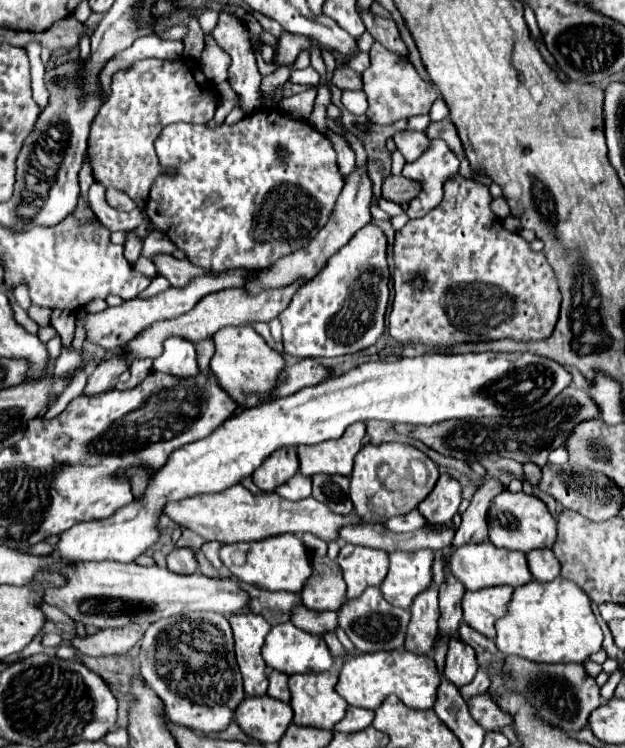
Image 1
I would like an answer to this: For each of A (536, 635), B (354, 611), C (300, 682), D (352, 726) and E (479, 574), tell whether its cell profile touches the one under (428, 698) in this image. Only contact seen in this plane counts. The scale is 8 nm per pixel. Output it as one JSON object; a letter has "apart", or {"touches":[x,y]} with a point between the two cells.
{"A":"apart","B":{"touches":[379,650]},"C":{"touches":[337,692]},"D":{"touches":[362,708]},"E":"apart"}

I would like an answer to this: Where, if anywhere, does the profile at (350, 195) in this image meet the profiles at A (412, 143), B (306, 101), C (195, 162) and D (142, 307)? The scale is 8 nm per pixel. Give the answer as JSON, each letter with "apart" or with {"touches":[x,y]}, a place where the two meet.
{"A":"apart","B":"apart","C":{"touches":[311,239]},"D":{"touches":[245,279]}}

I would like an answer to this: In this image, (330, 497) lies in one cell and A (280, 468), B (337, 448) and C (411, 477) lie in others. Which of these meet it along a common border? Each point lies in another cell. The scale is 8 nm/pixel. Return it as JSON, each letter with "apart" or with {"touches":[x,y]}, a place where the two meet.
{"A":"apart","B":{"touches":[330,474]},"C":{"touches":[349,494]}}

